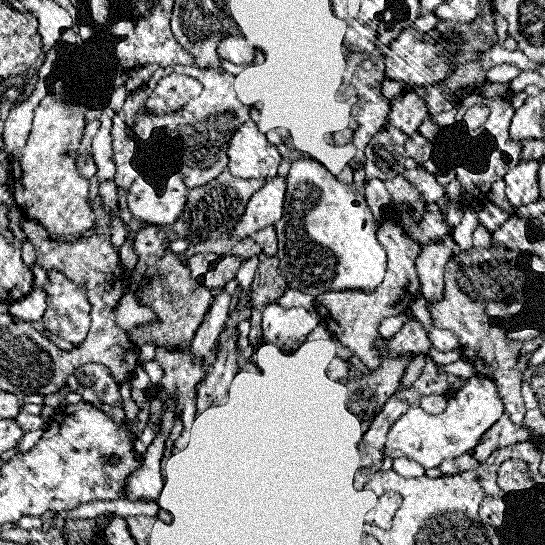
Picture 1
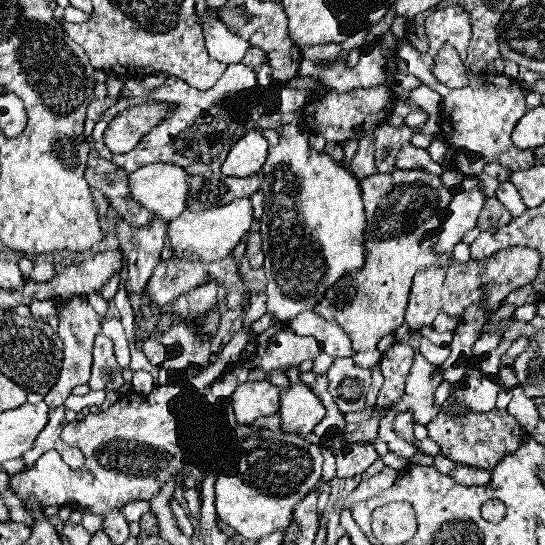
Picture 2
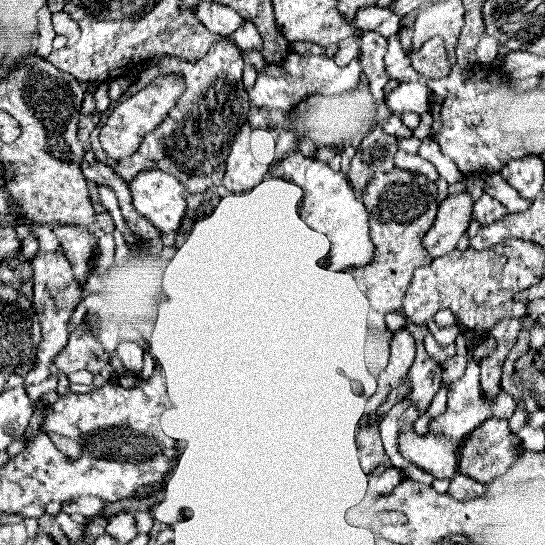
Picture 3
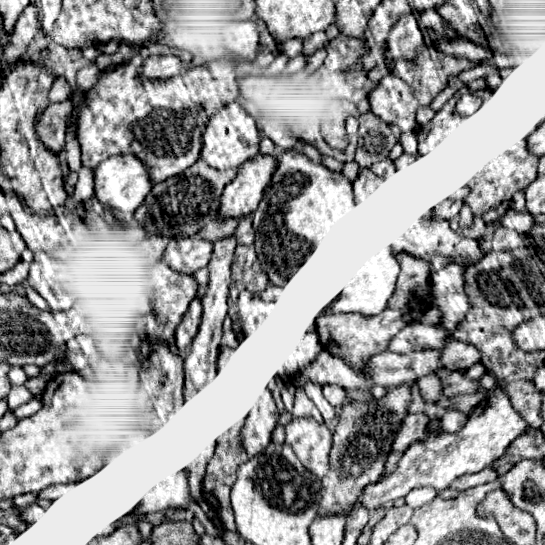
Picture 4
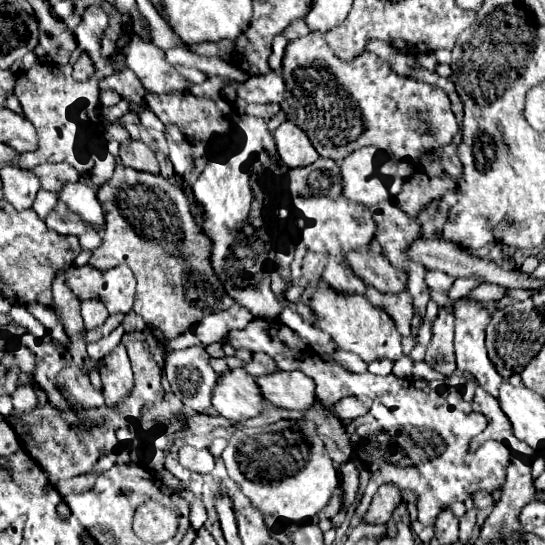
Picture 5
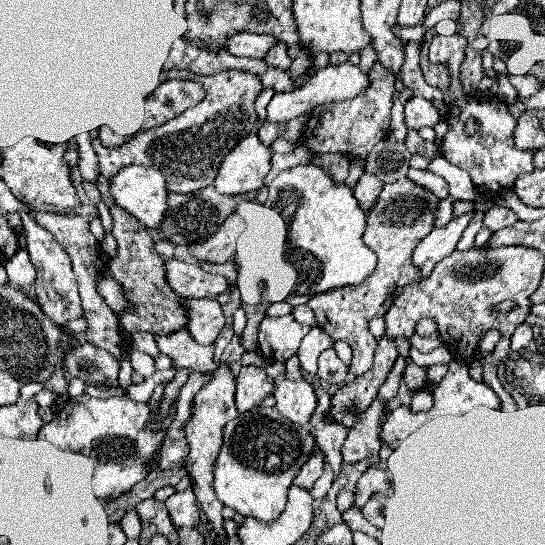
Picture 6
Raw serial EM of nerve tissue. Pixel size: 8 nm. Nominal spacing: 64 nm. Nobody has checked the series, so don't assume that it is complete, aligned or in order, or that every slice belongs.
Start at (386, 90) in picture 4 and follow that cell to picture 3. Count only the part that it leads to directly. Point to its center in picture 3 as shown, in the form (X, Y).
(412, 97)

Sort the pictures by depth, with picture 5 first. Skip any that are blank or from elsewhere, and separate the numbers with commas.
5, 2, 3, 6, 1, 4

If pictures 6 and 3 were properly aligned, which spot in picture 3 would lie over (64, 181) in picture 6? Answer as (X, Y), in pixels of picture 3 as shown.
(77, 192)

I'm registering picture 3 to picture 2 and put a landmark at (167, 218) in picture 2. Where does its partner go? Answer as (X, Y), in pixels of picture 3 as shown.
(171, 229)

